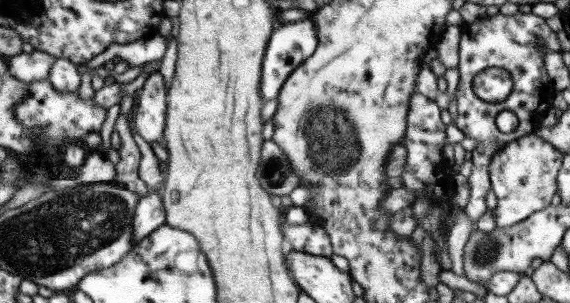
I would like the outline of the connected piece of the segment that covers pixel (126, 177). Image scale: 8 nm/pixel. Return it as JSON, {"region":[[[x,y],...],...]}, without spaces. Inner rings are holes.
{"region":[[[128,115],[120,116],[116,119],[114,131],[119,133],[121,138],[121,148],[119,151],[119,161],[114,165],[116,176],[113,179],[114,184],[121,185],[129,191],[135,191],[141,197],[148,194],[150,190],[145,182],[139,177],[139,166],[142,154],[131,134]]]}

